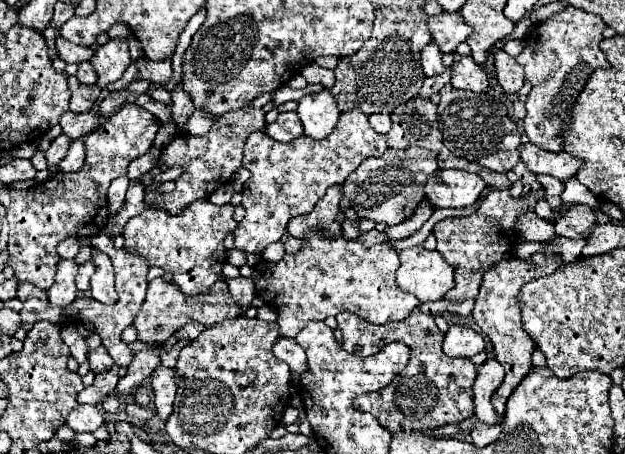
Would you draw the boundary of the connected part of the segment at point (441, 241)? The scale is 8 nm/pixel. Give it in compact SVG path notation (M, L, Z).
M489 189L479 209L469 217L453 217L443 219L433 227L433 235L437 237L437 251L445 257L447 263L455 267L455 287L445 295L451 303L461 303L465 299L475 299L481 287L485 271L493 265L509 259L513 255L513 247L517 245L517 219L521 213L533 211L537 201L545 199L545 189L531 191L521 197L513 197L509 189Z

